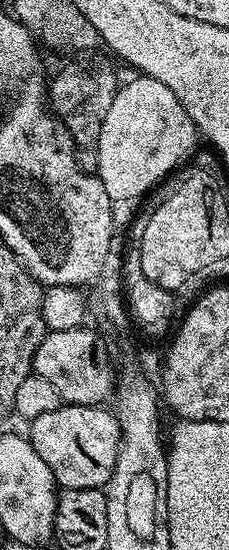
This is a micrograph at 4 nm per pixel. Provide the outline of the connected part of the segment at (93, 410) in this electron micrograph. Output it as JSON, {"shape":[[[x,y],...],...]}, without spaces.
{"shape":[[[61,403],[58,410],[50,410],[50,414],[38,414],[30,422],[32,428],[26,432],[27,439],[31,440],[34,450],[38,450],[38,458],[50,466],[57,485],[65,488],[98,488],[103,489],[110,482],[114,474],[114,462],[118,458],[120,449],[120,424],[116,420],[115,411],[97,405],[78,405]]]}

